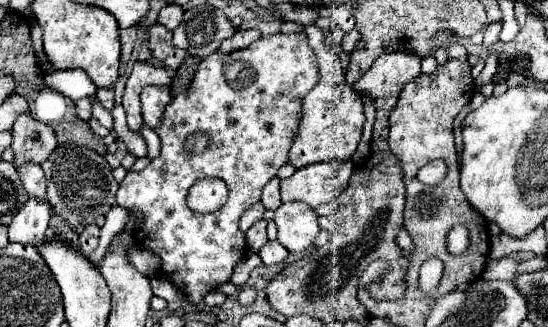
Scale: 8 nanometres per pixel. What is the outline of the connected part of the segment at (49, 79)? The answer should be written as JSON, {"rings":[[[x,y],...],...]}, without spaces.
{"rings":[[[52,70],[44,74],[44,84],[62,92],[70,100],[80,100],[96,94],[94,82],[84,70]]]}

